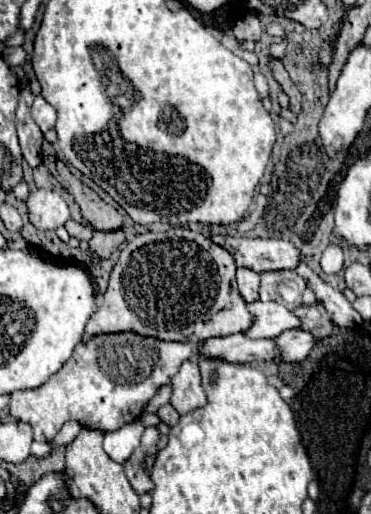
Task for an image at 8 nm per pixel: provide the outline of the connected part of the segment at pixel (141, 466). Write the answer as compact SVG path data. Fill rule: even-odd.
M145 428L139 448L131 454L131 458L123 464L125 474L137 494L145 494L153 490L153 482L149 478L151 464L157 454L157 442L159 442L159 430L157 428Z

